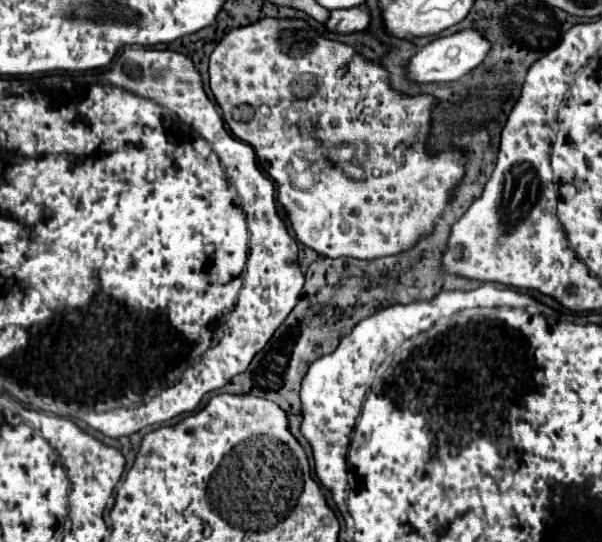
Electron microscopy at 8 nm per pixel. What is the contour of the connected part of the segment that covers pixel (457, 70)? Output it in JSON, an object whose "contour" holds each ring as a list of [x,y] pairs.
{"contour":[[[476,29],[458,31],[448,37],[438,37],[430,41],[426,47],[422,47],[408,63],[408,79],[414,83],[442,83],[442,81],[456,81],[462,79],[468,71],[478,67],[484,61],[484,55],[488,55],[490,43],[480,35]]]}

